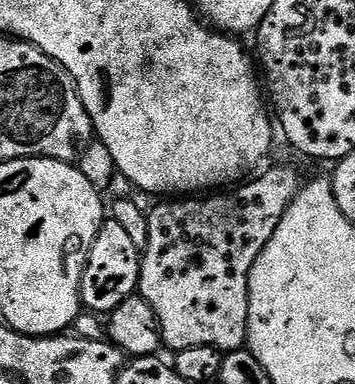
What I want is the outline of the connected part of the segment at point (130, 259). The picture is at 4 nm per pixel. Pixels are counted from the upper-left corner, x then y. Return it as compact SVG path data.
M112 217L106 218L89 250L89 260L85 262L85 272L81 278L81 301L86 308L108 313L113 311L127 297L138 290L141 281L142 252L131 241L121 226Z

